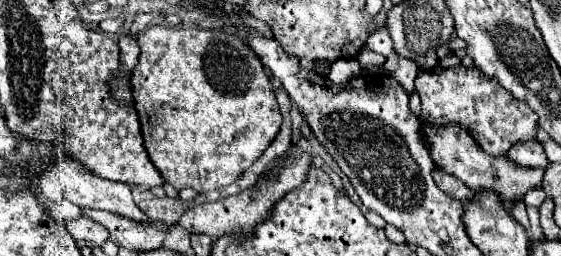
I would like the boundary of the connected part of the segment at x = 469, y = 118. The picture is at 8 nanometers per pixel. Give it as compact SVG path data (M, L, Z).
M456 66L448 70L420 72L416 78L416 90L422 100L420 120L434 126L456 122L464 126L478 140L478 144L494 156L506 154L510 144L518 140L536 138L538 116L534 114L534 110L526 102L516 100L510 92L498 86L494 78L484 76L478 68Z

